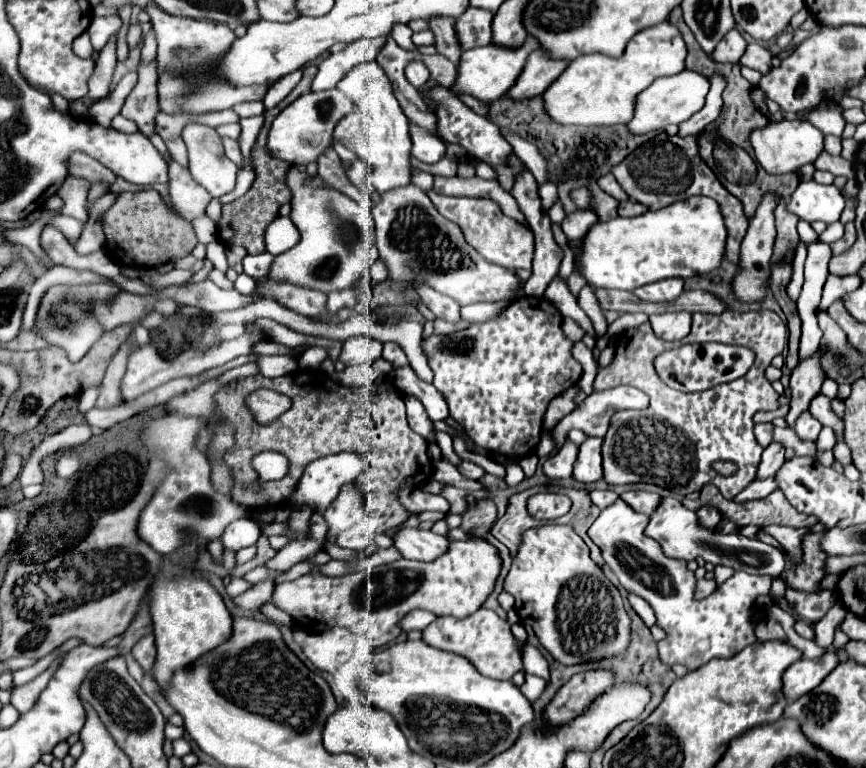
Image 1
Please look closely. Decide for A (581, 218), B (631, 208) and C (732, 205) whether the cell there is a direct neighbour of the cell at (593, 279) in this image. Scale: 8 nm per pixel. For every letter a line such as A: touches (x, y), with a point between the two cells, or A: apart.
A: touches (589, 229)
B: touches (634, 215)
C: touches (718, 208)

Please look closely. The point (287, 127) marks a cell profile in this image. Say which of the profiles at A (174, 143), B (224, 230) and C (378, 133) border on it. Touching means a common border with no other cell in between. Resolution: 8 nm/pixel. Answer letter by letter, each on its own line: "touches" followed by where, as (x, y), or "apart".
A: apart
B: touches (269, 128)
C: touches (347, 97)

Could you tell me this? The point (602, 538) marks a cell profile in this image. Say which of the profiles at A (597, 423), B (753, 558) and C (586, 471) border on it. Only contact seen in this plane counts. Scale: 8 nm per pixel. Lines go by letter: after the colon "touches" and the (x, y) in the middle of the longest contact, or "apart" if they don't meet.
A: apart
B: touches (660, 545)
C: apart

